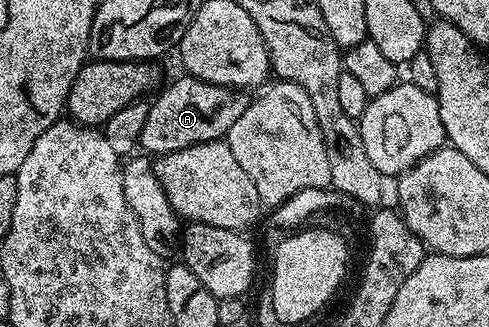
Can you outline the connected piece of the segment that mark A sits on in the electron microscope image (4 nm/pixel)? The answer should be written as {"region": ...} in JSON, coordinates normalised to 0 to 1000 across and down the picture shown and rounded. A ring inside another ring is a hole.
{"region":[[[370,229],[364,248],[333,272],[311,300],[315,309],[303,312],[301,367],[292,376],[286,453],[305,474],[335,474],[374,462],[374,450],[391,450],[399,437],[454,428],[472,401],[472,376],[497,352],[511,312],[499,281],[384,229]]]}

